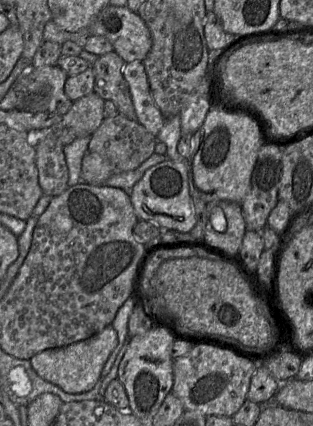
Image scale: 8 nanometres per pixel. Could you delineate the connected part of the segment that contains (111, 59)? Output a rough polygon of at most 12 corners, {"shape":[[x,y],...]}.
{"shape":[[114,50],[92,64],[94,92],[137,121],[125,62]]}

